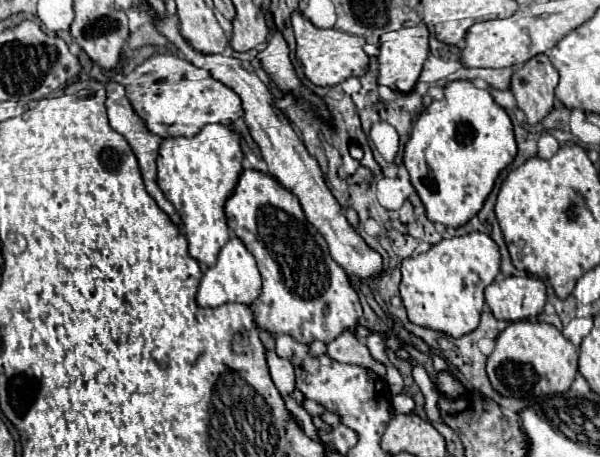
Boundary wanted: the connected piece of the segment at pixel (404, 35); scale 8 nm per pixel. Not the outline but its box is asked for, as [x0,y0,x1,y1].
[378,23,430,93]

